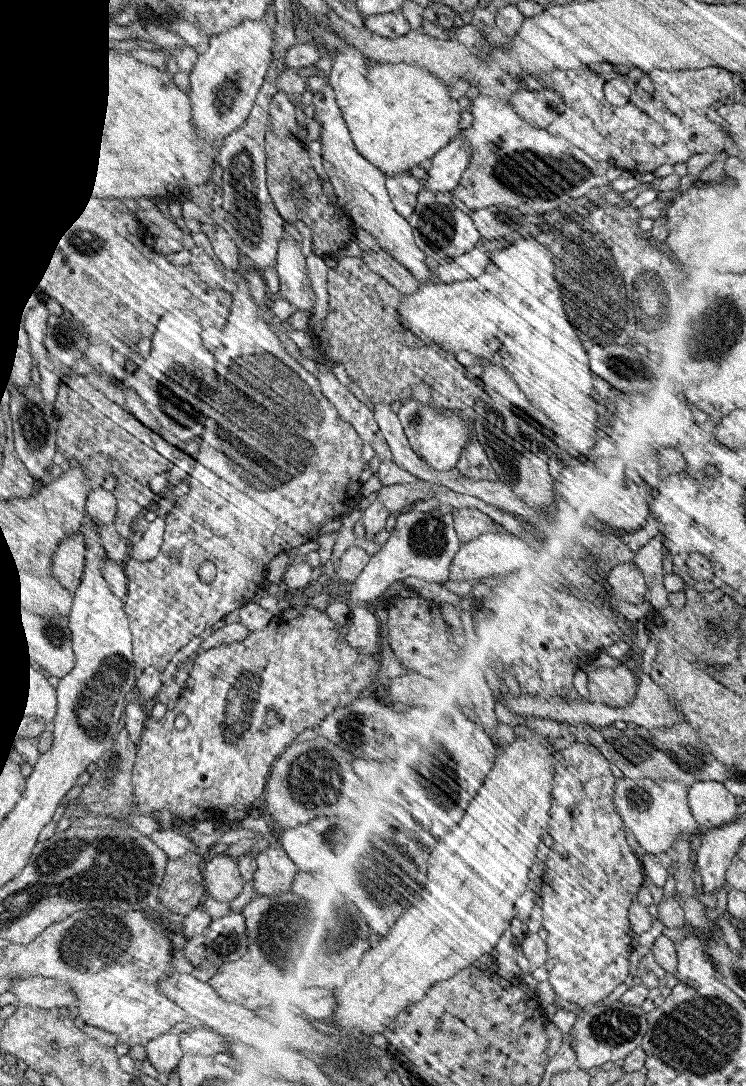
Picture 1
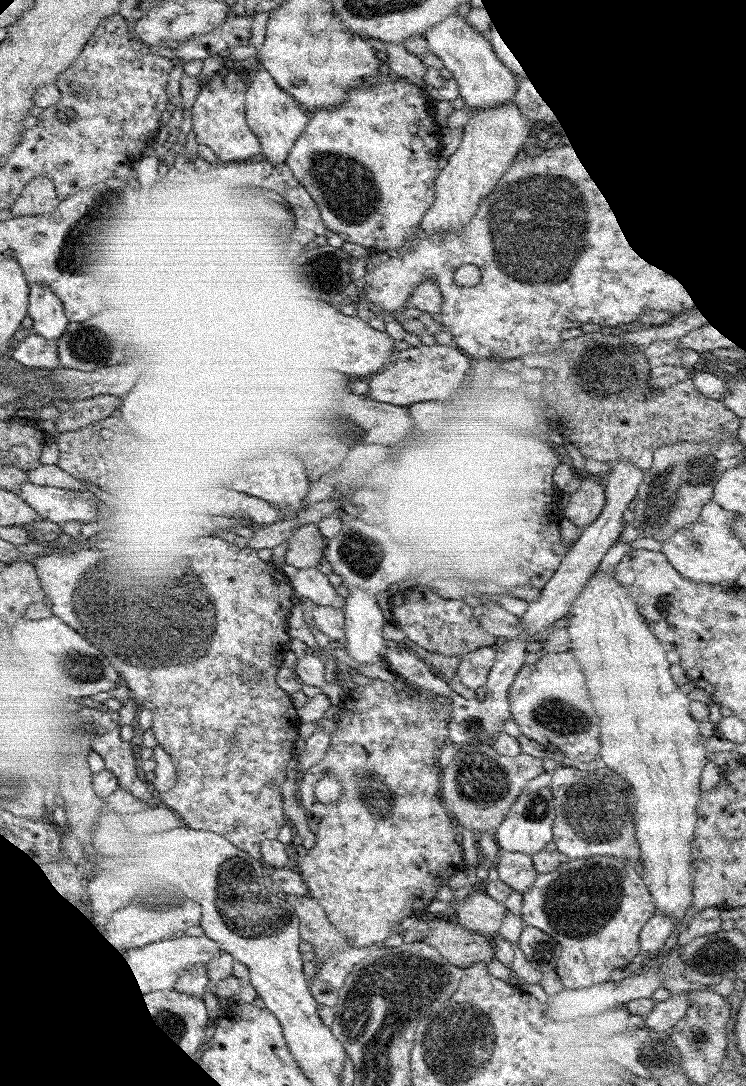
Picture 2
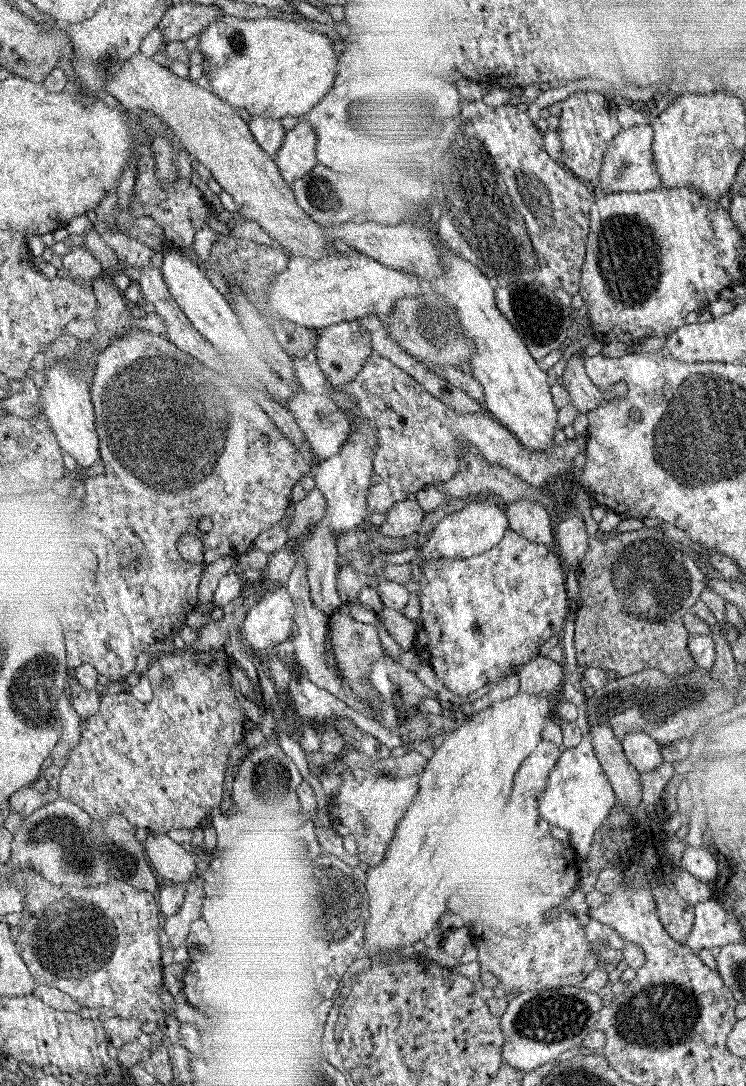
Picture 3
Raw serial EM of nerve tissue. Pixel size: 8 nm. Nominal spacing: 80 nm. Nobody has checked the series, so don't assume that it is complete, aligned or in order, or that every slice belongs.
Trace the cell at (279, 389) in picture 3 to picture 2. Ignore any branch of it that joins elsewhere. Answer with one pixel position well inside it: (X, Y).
(56, 504)

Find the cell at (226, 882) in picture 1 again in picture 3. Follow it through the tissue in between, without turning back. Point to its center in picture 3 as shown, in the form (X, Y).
(172, 863)

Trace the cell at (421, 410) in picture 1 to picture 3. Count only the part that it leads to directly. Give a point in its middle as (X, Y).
(344, 479)

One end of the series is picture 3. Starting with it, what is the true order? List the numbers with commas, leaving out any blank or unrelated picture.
3, 2, 1

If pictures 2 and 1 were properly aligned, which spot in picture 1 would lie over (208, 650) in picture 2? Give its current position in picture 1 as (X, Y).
(268, 493)

